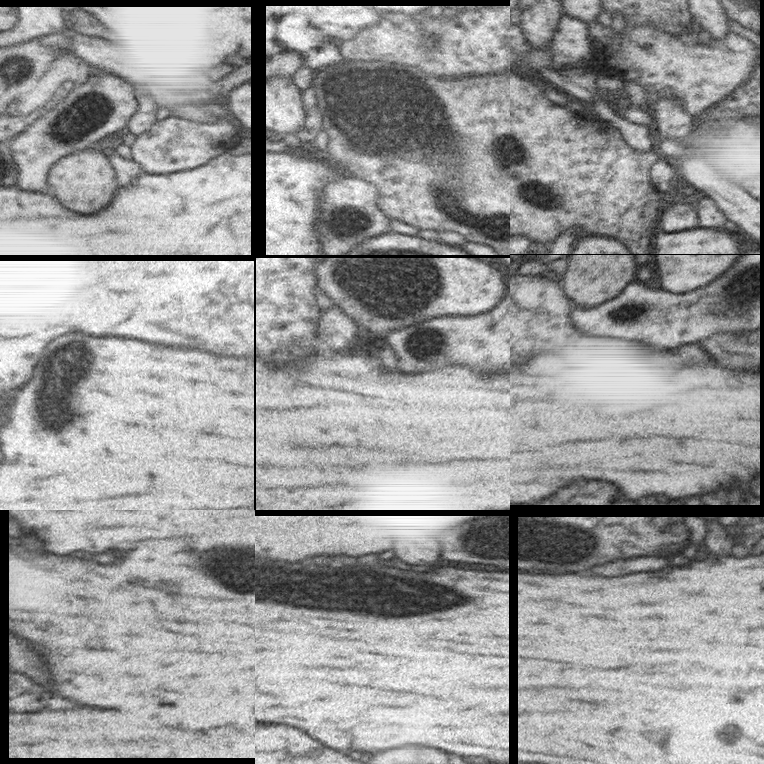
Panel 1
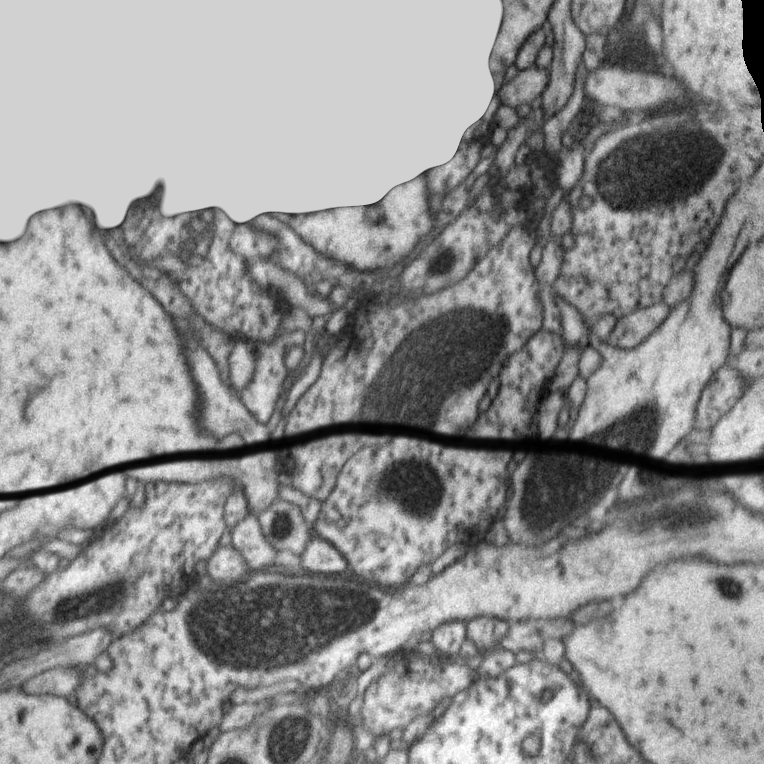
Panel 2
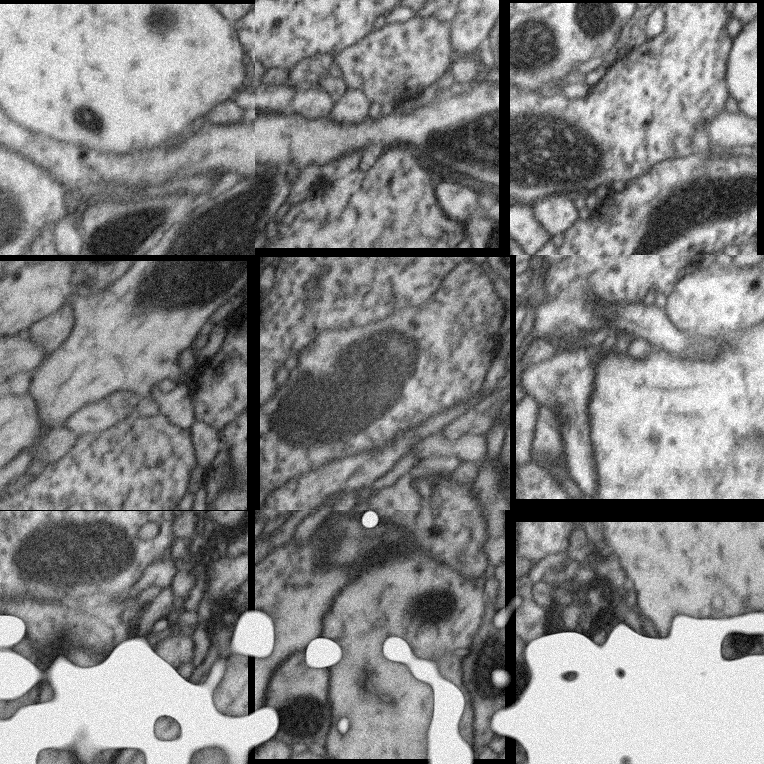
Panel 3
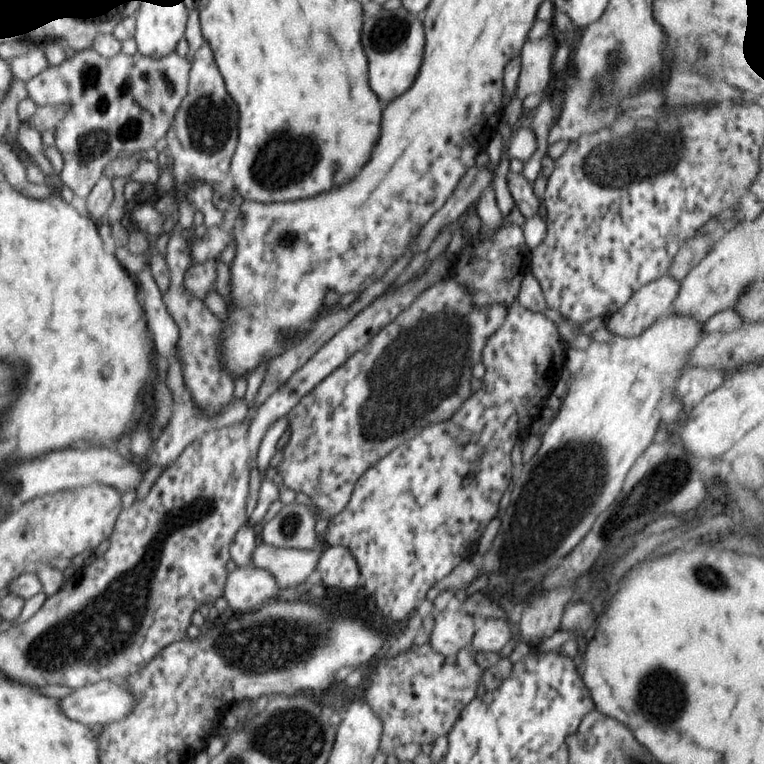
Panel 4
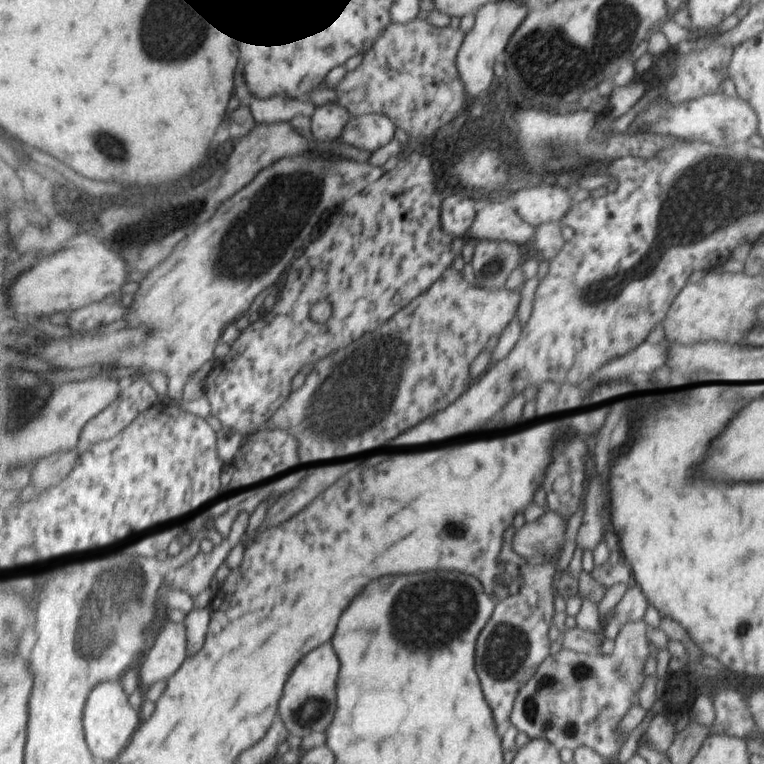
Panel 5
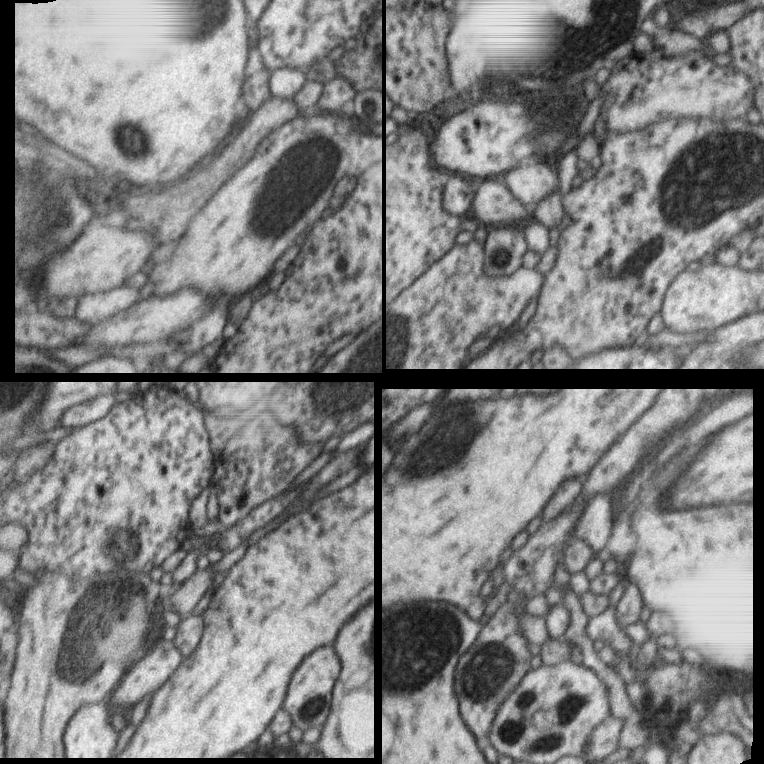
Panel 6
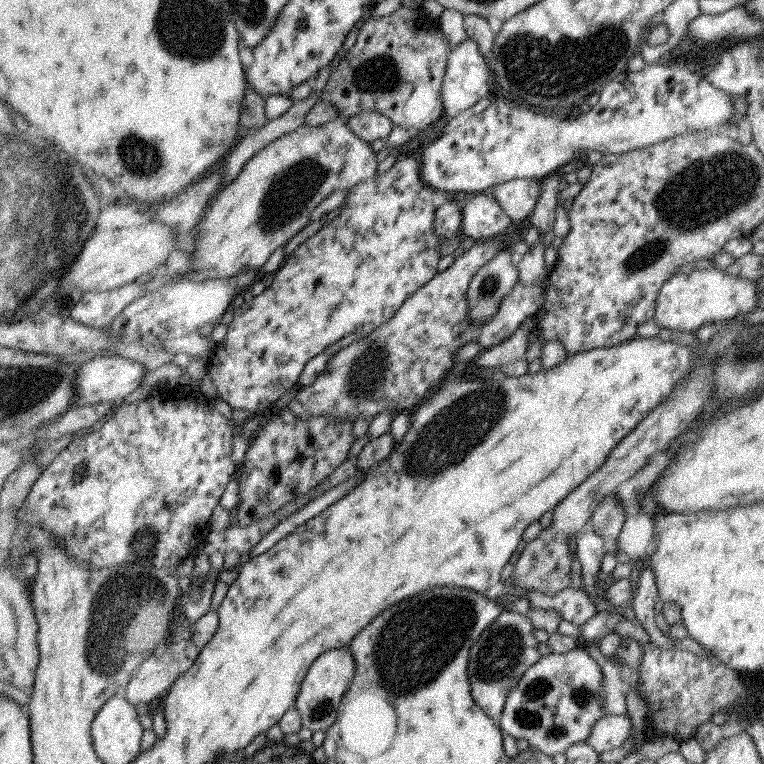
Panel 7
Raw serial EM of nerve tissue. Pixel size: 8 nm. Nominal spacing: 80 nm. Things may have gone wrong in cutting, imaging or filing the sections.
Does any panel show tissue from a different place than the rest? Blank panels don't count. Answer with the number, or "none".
1

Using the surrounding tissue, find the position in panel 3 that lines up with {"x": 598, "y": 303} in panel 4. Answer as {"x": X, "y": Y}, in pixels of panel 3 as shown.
{"x": 147, "y": 422}

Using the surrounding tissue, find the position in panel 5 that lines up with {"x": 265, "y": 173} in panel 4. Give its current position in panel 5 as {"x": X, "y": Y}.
{"x": 457, "y": 596}

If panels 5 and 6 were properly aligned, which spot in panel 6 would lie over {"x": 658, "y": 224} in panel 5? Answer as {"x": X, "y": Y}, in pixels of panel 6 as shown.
{"x": 656, "y": 211}

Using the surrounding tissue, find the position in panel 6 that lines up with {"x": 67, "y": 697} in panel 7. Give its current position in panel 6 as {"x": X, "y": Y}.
{"x": 42, "y": 707}

